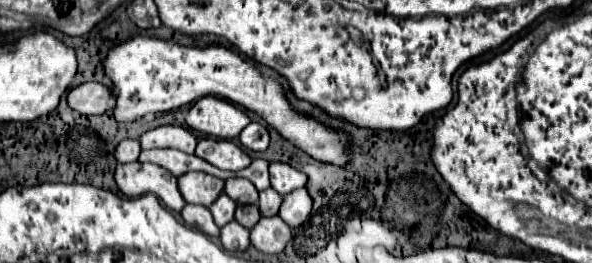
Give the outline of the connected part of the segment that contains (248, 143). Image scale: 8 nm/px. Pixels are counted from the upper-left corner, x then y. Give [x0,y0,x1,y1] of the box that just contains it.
[239,123,269,151]

